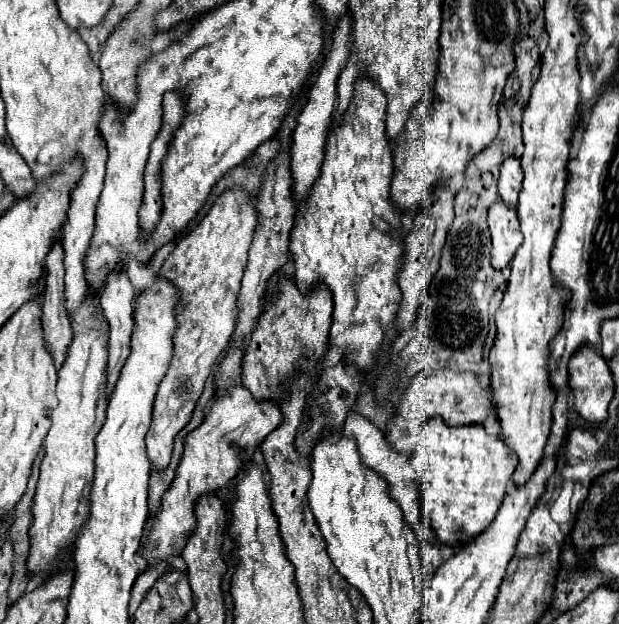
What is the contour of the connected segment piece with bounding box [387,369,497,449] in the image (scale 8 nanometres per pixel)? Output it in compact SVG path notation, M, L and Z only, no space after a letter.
M443 369L437 373L418 373L403 393L401 405L397 409L395 419L389 423L389 443L395 449L395 443L401 439L403 433L413 433L421 423L427 419L441 415L449 425L469 425L469 423L483 423L487 417L497 417L497 405L493 401L491 387L479 385L479 375L473 371L455 373L451 369Z

